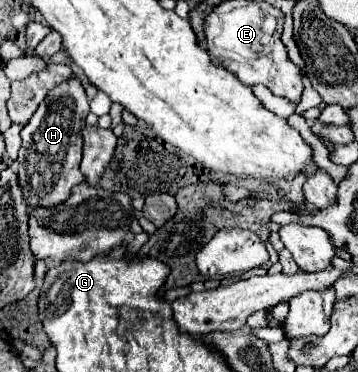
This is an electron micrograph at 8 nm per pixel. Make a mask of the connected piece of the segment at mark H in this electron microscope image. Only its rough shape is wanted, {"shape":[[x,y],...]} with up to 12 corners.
{"shape":[[67,78],[21,130],[29,206],[63,202],[79,170],[89,100]]}

